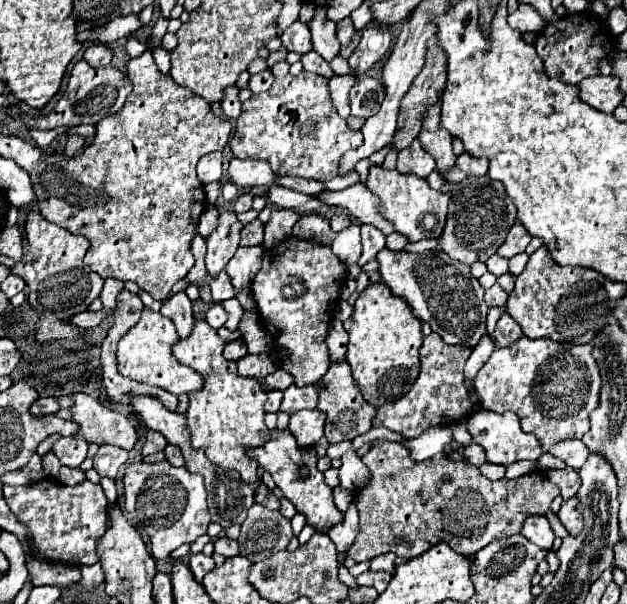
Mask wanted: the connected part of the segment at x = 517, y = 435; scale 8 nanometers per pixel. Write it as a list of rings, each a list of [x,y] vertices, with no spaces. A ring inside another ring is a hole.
[[[479,406],[473,412],[473,418],[467,420],[467,430],[469,430],[473,442],[483,446],[487,462],[491,462],[491,464],[509,466],[509,464],[519,462],[519,460],[533,460],[533,462],[537,462],[545,454],[545,450],[541,448],[537,436],[535,434],[527,434],[527,432],[521,430],[517,414],[493,414],[493,412],[489,412],[489,410]]]

